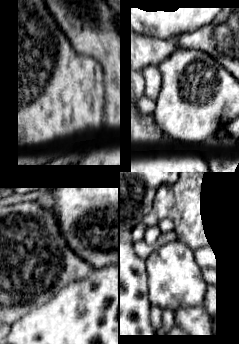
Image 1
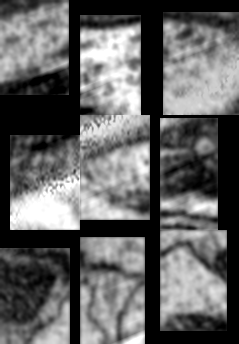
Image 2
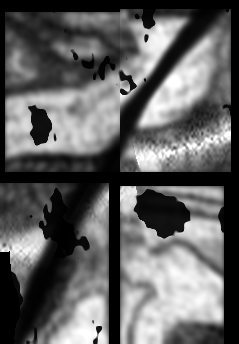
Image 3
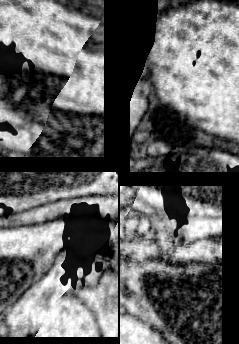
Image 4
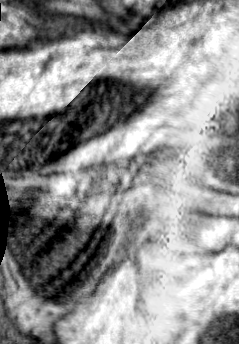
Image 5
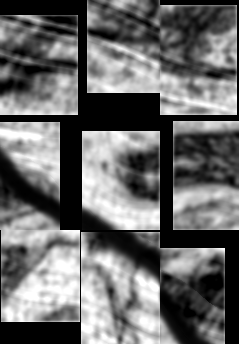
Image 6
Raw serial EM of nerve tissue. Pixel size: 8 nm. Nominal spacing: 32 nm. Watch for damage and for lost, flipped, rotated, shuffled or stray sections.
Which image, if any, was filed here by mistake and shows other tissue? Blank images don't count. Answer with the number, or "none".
1

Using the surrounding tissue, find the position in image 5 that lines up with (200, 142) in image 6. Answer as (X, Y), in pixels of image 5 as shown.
(93, 91)

